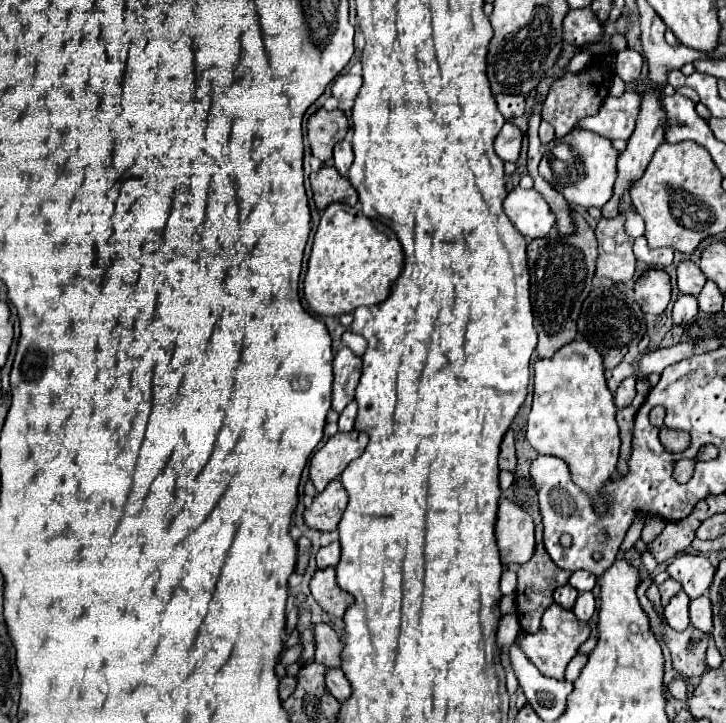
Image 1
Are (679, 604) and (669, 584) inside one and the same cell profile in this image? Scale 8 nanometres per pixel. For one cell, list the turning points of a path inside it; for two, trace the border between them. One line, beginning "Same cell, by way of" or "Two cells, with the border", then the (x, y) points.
Two cells, with the border (664, 607), (667, 606), (667, 604), (671, 601), (671, 598), (675, 596), (675, 594), (678, 594), (682, 589)

